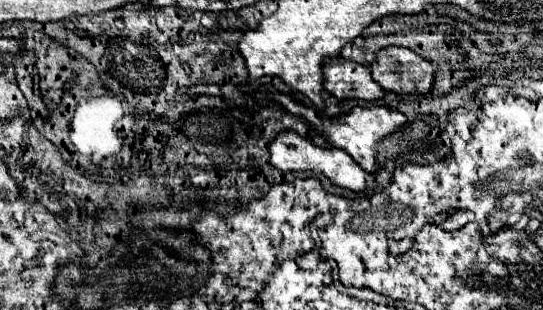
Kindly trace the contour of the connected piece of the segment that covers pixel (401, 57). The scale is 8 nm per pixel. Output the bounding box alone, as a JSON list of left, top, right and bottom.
[370,46,434,96]

